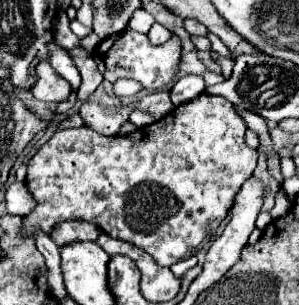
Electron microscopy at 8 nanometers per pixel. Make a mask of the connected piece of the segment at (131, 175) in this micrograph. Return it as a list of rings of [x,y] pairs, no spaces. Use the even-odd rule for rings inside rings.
[[[205,92],[187,104],[177,106],[161,120],[137,128],[127,136],[105,136],[87,126],[59,130],[27,162],[25,182],[37,204],[29,218],[23,216],[21,236],[35,238],[37,230],[43,230],[49,236],[51,230],[65,220],[87,220],[97,224],[109,236],[143,248],[157,260],[157,264],[171,266],[195,252],[207,236],[211,222],[227,216],[235,192],[253,174],[257,150],[245,144],[245,132],[247,124],[237,108],[223,96]]]

